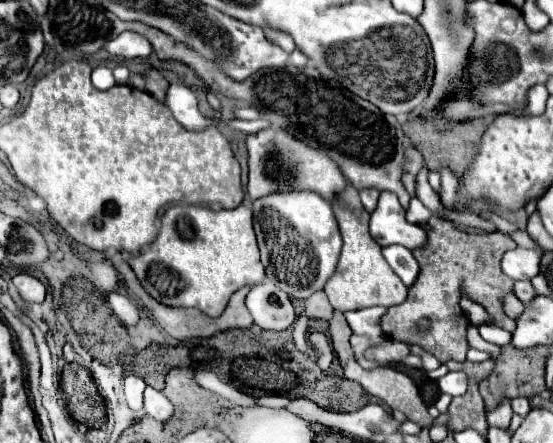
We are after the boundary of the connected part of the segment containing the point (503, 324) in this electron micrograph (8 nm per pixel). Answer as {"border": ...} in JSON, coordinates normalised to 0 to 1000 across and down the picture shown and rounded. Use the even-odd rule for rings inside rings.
{"border":[[[779,492],[772,519],[772,546],[761,560],[747,564],[747,578],[754,578],[754,591],[761,596],[761,614],[750,632],[750,641],[740,650],[740,668],[729,686],[707,691],[696,704],[696,718],[689,718],[689,745],[707,767],[740,772],[769,786],[779,795],[794,817],[808,813],[841,813],[841,799],[848,790],[844,777],[844,740],[852,736],[848,718],[834,700],[834,668],[841,668],[863,686],[870,686],[884,713],[888,727],[902,740],[913,740],[928,749],[931,722],[917,718],[906,700],[906,668],[928,659],[928,632],[920,632],[906,614],[906,578],[917,564],[935,560],[935,551],[906,524],[892,528],[855,528],[855,524],[834,524],[816,501],[797,492]],[[761,718],[772,718],[779,727],[779,740],[772,749],[754,749],[754,727]]]}

